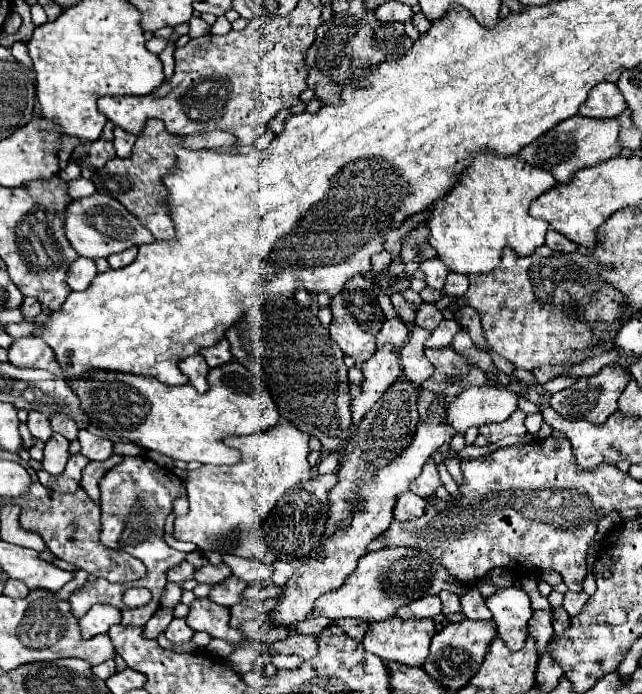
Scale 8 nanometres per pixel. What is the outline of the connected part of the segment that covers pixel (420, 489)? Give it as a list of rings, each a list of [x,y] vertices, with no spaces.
[[[428,459],[422,469],[422,475],[412,483],[412,493],[428,499],[438,487],[442,487],[440,475],[438,475],[438,465],[432,459]]]

